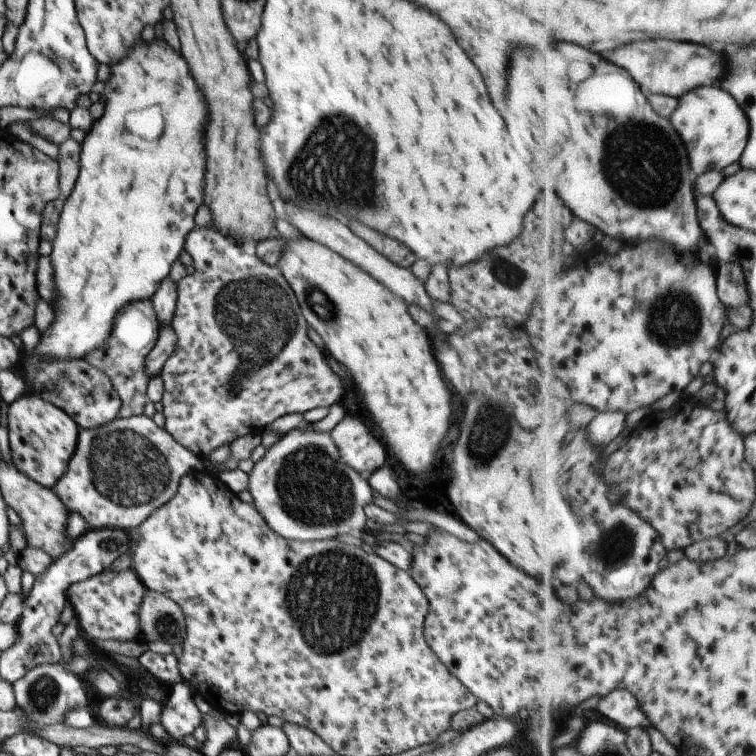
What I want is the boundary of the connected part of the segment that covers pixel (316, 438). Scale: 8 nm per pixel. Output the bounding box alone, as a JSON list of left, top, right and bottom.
[248,427,375,540]

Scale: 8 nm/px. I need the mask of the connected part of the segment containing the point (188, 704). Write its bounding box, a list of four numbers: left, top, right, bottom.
[160,684,204,742]

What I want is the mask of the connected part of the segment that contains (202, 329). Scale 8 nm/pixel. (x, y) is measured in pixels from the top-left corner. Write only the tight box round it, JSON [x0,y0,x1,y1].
[161,227,343,458]

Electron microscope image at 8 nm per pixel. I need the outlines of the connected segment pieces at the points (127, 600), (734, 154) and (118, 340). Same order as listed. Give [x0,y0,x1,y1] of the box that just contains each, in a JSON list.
[[66,567,147,642],[671,86,753,177],[82,298,160,418]]

